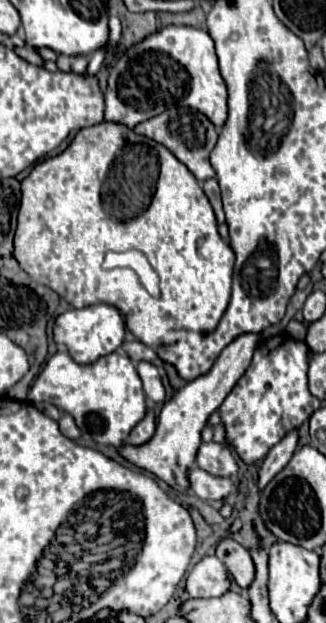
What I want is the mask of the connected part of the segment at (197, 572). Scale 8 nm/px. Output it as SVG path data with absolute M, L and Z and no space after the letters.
M204 556L188 574L186 590L194 598L222 596L230 590L226 566L216 556Z

